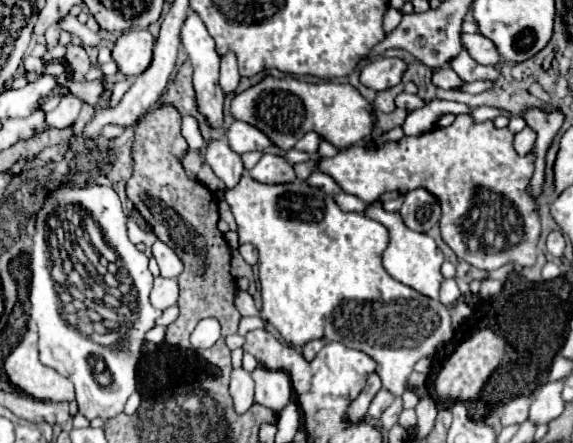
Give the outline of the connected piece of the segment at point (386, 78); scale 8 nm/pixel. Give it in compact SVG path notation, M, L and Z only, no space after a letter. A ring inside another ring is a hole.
M378 57L376 61L370 61L360 71L360 83L374 89L374 91L386 91L402 81L406 65L400 59L388 59Z

